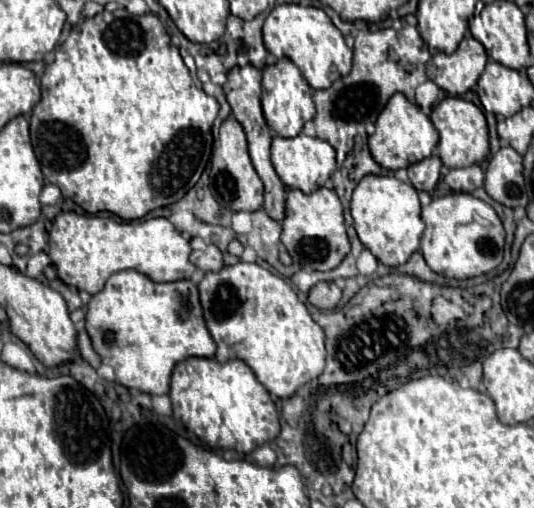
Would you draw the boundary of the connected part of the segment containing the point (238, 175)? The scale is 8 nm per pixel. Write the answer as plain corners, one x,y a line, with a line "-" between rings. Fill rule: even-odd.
232,116
222,122
218,140
214,142
212,168
210,168
210,190
212,190
214,200
232,212
240,212
240,210
256,212
262,208
262,202
264,202
264,186
250,162
246,134
242,126
238,124
238,120

